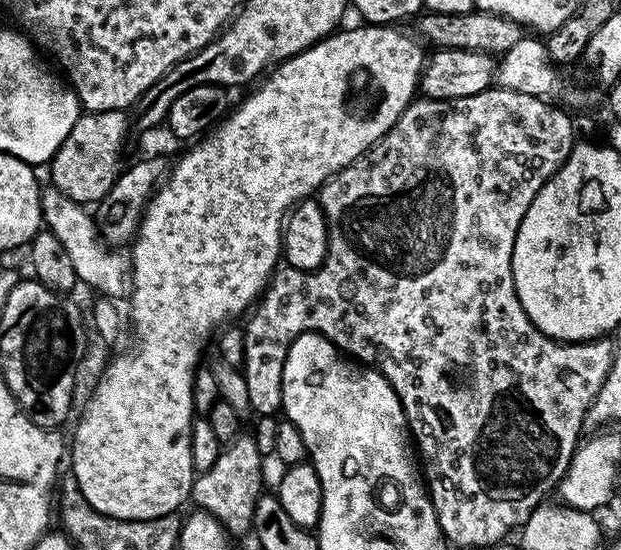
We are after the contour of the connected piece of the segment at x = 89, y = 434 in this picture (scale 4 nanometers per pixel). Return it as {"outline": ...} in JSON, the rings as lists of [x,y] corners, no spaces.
{"outline":[[[396,25],[359,26],[360,27],[352,27],[349,31],[344,31],[345,29],[337,30],[335,33],[326,36],[326,38],[318,40],[313,47],[308,47],[304,51],[299,51],[296,55],[291,55],[291,57],[279,64],[279,66],[273,70],[276,72],[274,72],[272,76],[269,74],[267,78],[263,80],[265,83],[262,84],[257,91],[250,92],[249,95],[237,105],[237,107],[235,104],[235,106],[233,106],[231,110],[225,114],[224,118],[216,124],[211,133],[205,134],[199,141],[193,142],[191,146],[189,146],[192,148],[190,148],[189,151],[173,165],[173,167],[171,164],[166,178],[159,184],[159,186],[157,186],[156,190],[152,192],[152,198],[148,200],[148,206],[144,208],[144,214],[140,217],[140,227],[136,230],[136,238],[133,239],[130,244],[130,298],[132,297],[132,327],[136,330],[136,348],[134,348],[129,355],[116,355],[109,361],[108,368],[101,373],[100,380],[97,381],[96,388],[93,389],[92,396],[89,397],[88,404],[85,405],[84,412],[81,413],[80,420],[76,423],[76,432],[72,435],[72,443],[70,439],[70,459],[72,455],[72,467],[70,467],[70,473],[78,481],[78,489],[82,489],[82,497],[86,497],[88,504],[98,513],[109,515],[111,519],[153,519],[154,517],[170,515],[181,510],[179,507],[183,505],[184,499],[186,503],[186,500],[189,496],[191,496],[192,480],[194,478],[194,472],[192,470],[192,425],[194,422],[192,381],[196,378],[197,370],[201,366],[200,354],[204,351],[204,342],[207,341],[208,334],[210,334],[216,326],[215,331],[221,325],[228,325],[233,321],[238,320],[236,318],[238,318],[240,314],[243,316],[245,312],[247,312],[249,308],[251,308],[253,304],[259,300],[260,296],[264,294],[264,288],[268,286],[268,281],[271,279],[273,271],[276,270],[282,259],[282,232],[284,229],[284,221],[288,212],[304,199],[315,196],[317,192],[319,192],[320,188],[324,186],[324,182],[328,180],[331,175],[337,175],[342,169],[346,169],[346,165],[350,165],[354,162],[357,157],[366,154],[366,152],[368,152],[371,147],[374,146],[375,143],[377,143],[380,138],[382,138],[382,136],[396,124],[398,117],[402,117],[402,113],[408,108],[409,103],[412,102],[414,96],[417,94],[418,86],[420,84],[420,72],[423,71],[424,64],[426,62],[426,51],[422,46],[421,40],[417,38],[415,34],[412,34],[412,36],[407,35],[404,31],[399,31],[401,28]]]}

